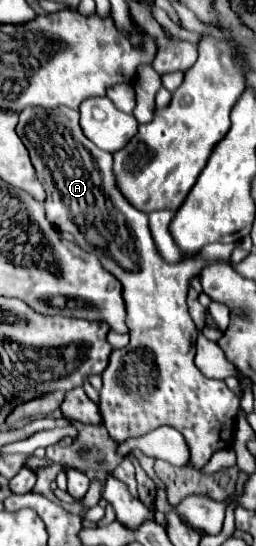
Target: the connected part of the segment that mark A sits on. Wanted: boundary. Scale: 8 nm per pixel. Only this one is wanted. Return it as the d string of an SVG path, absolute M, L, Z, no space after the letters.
M26 107L20 113L20 123L16 127L22 143L28 147L32 163L36 165L36 173L40 183L46 189L46 219L58 229L74 235L74 241L88 253L96 255L106 271L110 271L122 283L122 297L126 305L126 323L130 331L130 345L124 349L114 349L110 355L110 365L102 373L104 387L100 391L100 411L106 423L108 433L118 443L146 435L162 425L170 425L178 429L188 447L190 461L188 467L202 469L212 453L220 449L228 449L234 443L236 415L240 409L240 399L232 389L226 387L224 381L208 379L194 365L196 355L196 325L188 315L186 295L190 287L190 279L200 271L200 265L222 259L230 261L230 255L236 245L206 245L194 259L178 263L166 263L152 239L148 229L148 215L138 211L124 199L118 189L116 175L112 171L112 153L98 149L90 139L84 137L78 125L78 111L60 107L56 111L46 111L42 107Z

